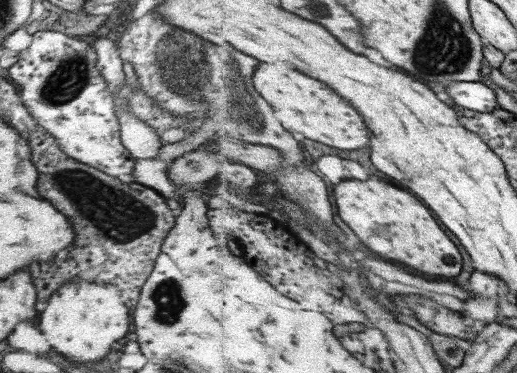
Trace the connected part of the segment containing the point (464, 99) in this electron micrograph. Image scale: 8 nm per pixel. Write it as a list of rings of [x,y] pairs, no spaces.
[[[458,81],[452,83],[447,92],[461,108],[493,113],[501,107],[499,94],[484,81]]]

